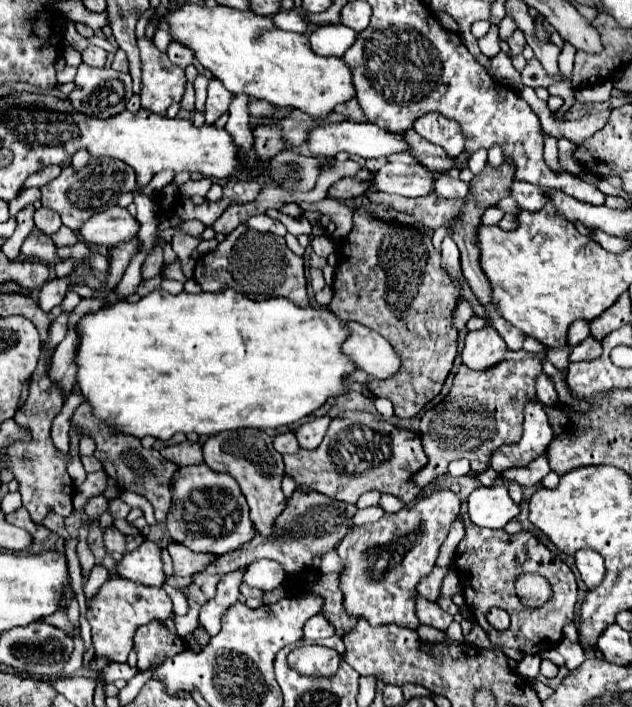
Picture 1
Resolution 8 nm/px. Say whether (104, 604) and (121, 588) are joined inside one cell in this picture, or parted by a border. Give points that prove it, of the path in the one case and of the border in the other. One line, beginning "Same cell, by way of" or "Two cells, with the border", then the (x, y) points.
Same cell, by way of (111, 594)

